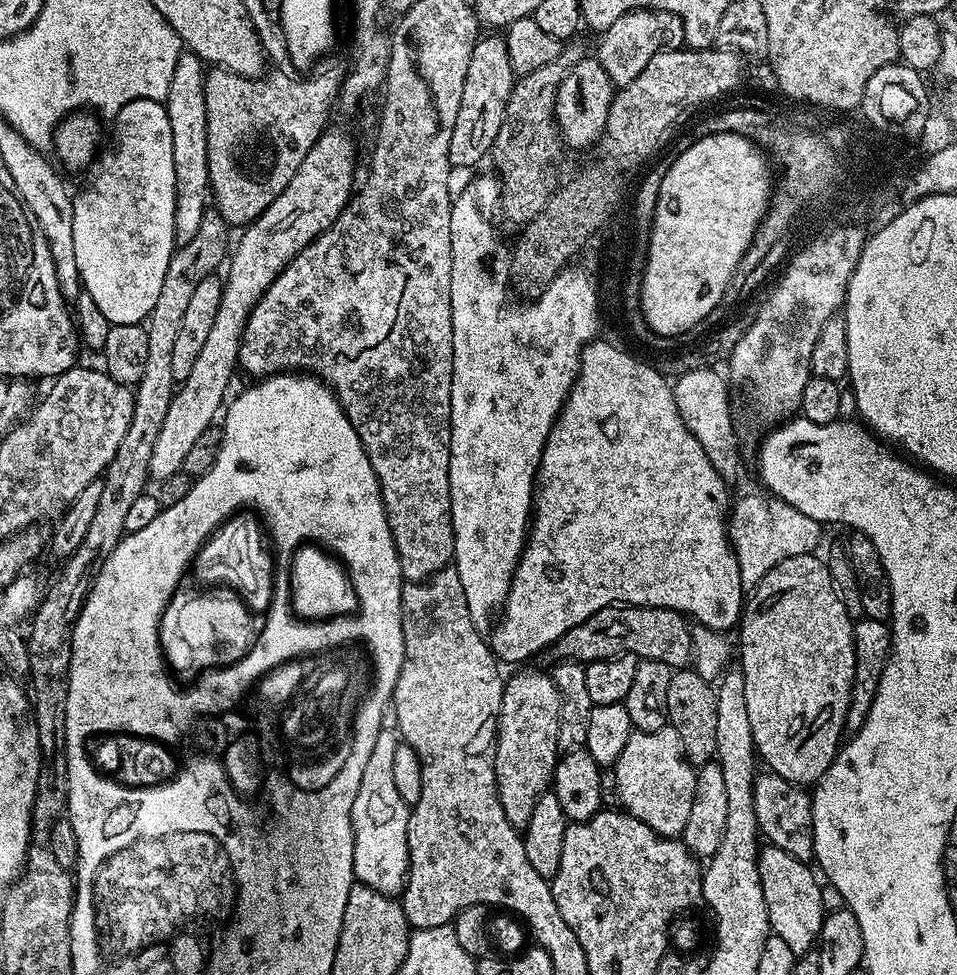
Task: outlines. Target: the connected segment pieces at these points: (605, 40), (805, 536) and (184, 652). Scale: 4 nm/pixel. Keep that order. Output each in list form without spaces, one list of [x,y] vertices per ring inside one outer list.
[[[654,9],[625,10],[605,32],[599,33],[598,40],[600,45],[594,52],[595,59],[599,60],[602,70],[606,70],[617,89],[634,82],[634,78],[646,70],[654,54],[685,47],[682,18],[678,18],[678,14]]]
[[[744,496],[733,503],[730,515],[726,520],[728,540],[736,551],[738,566],[742,574],[745,589],[751,590],[778,562],[788,556],[807,556],[817,551],[820,544],[821,521],[810,518],[806,514],[784,510],[781,516],[775,516],[772,508],[760,496]]]
[[[196,586],[200,588],[177,587],[168,599],[160,619],[160,648],[164,651],[167,667],[173,673],[181,672],[184,676],[199,677],[201,674],[238,662],[252,649],[254,628],[252,632],[253,613],[238,593],[223,586]]]

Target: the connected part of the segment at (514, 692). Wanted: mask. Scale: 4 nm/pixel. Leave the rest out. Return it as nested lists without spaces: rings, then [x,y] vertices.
[[[516,670],[511,677],[510,675],[504,681],[504,693],[502,694],[502,706],[500,707],[500,723],[496,729],[496,785],[498,786],[498,798],[502,802],[502,810],[506,810],[506,818],[510,822],[510,826],[514,826],[518,830],[523,830],[530,822],[530,816],[534,814],[534,806],[538,802],[538,798],[544,795],[553,787],[553,776],[558,761],[558,722],[560,721],[560,692],[556,688],[551,675],[545,672],[520,672],[524,670]]]

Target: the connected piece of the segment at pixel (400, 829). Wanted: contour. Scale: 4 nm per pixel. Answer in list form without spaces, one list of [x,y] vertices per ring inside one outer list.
[[[385,726],[374,742],[374,750],[366,762],[366,770],[362,770],[362,786],[358,786],[358,798],[354,798],[352,807],[352,833],[354,834],[354,870],[353,877],[359,883],[378,890],[380,894],[399,897],[408,886],[408,868],[410,866],[410,850],[408,849],[408,814],[410,806],[398,794],[398,786],[394,786],[394,754],[402,743],[397,729]]]

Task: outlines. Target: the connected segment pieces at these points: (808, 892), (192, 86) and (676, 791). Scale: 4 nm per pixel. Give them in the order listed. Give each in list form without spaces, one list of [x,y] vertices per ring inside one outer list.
[[[771,846],[760,849],[758,876],[762,882],[762,894],[766,898],[766,914],[771,935],[782,938],[782,942],[786,942],[786,946],[790,946],[790,950],[794,950],[798,958],[815,949],[826,915],[821,881],[817,873],[812,873],[808,867],[805,861],[794,858],[794,854],[786,854],[786,850]]]
[[[187,50],[181,51],[178,66],[174,66],[174,78],[170,78],[170,90],[163,100],[170,118],[171,137],[174,138],[174,178],[176,202],[174,204],[174,234],[177,245],[190,242],[202,218],[210,208],[210,166],[208,165],[208,126],[206,124],[206,65],[199,56]]]
[[[671,726],[653,732],[633,730],[626,746],[622,746],[622,754],[616,759],[614,769],[623,811],[646,822],[646,826],[660,836],[676,838],[683,833],[690,818],[690,806],[694,806],[697,769],[684,755],[678,730]]]

